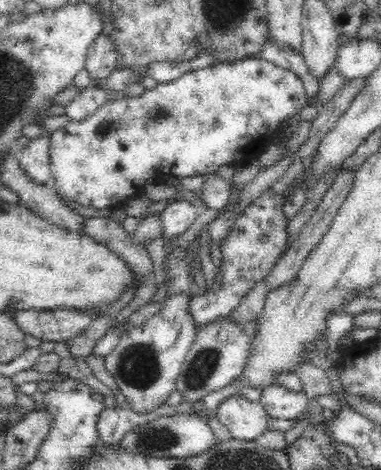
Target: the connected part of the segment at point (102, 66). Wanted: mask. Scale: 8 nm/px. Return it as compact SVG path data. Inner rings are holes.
M100 33L87 52L86 70L90 72L92 79L107 79L108 74L115 69L116 59L119 54L116 52L114 43L109 35Z

